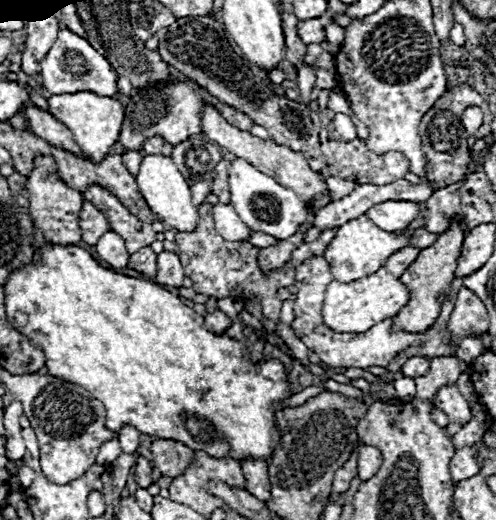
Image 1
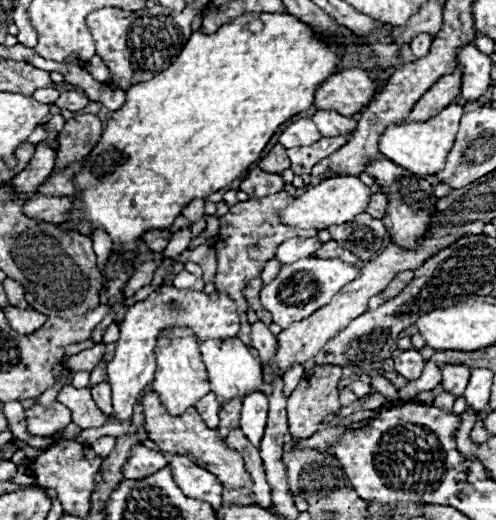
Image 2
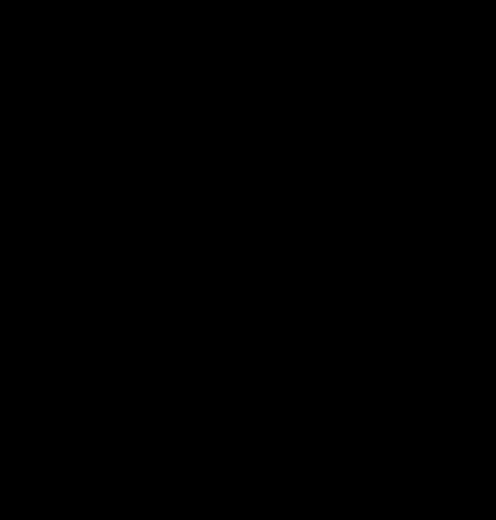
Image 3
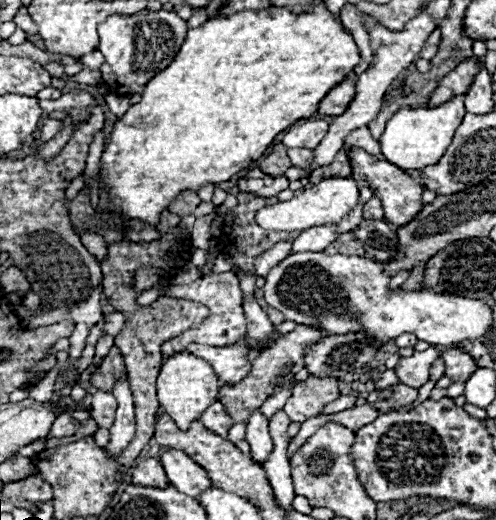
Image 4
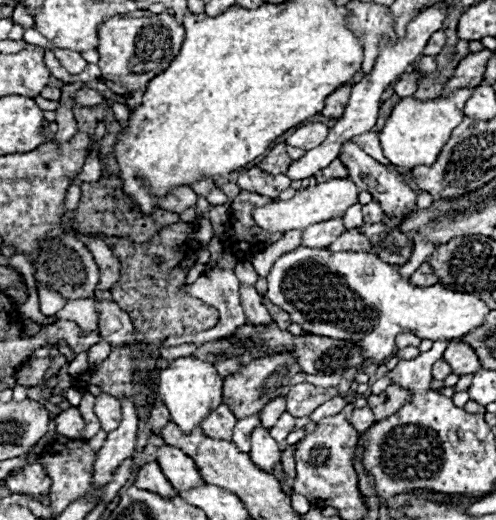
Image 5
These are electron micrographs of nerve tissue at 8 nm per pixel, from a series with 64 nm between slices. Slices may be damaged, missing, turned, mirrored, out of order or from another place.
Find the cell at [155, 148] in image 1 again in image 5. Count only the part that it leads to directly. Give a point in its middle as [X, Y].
[373, 212]

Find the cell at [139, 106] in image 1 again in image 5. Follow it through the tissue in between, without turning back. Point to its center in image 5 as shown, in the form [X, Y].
[387, 186]

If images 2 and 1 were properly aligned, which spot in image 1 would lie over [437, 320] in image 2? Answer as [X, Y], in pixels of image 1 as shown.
[255, 62]

